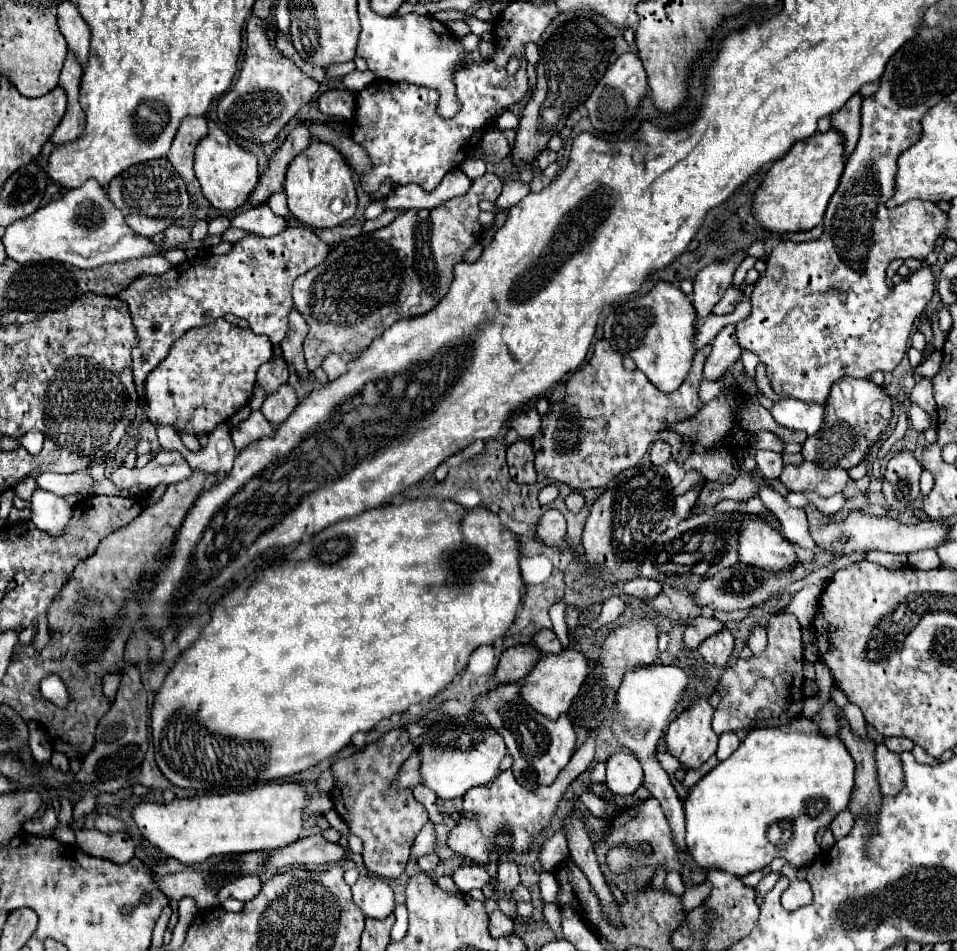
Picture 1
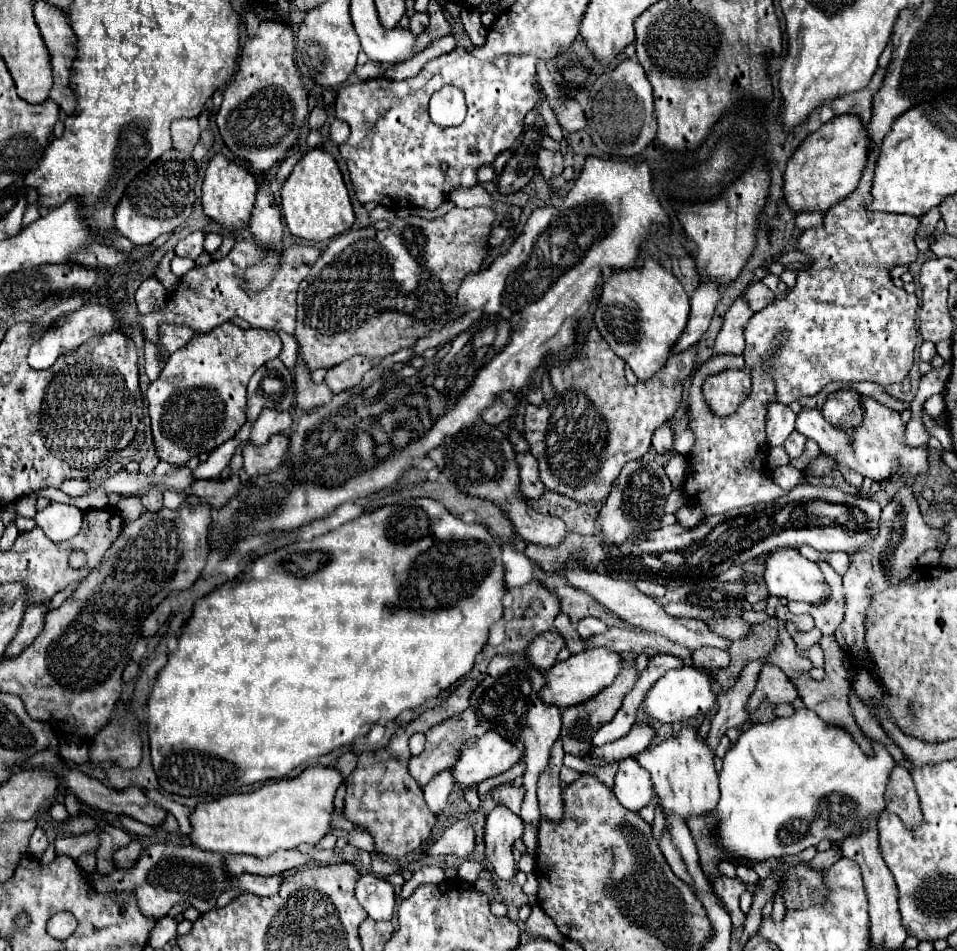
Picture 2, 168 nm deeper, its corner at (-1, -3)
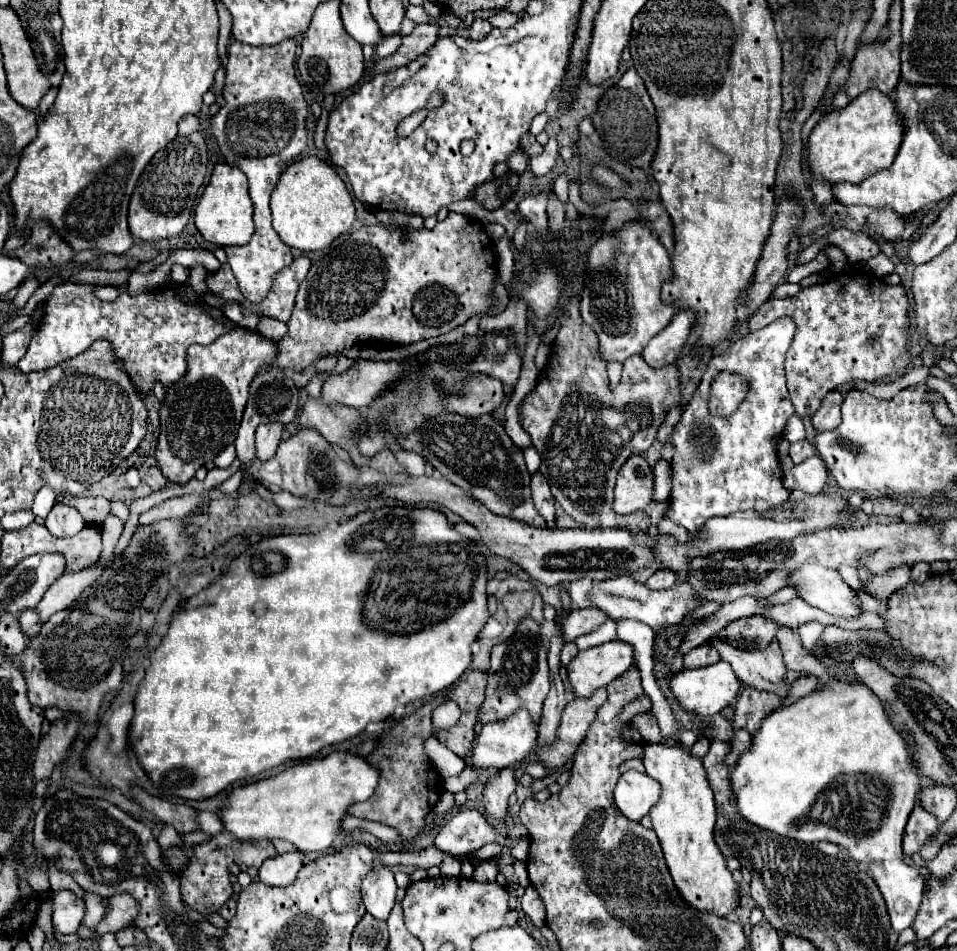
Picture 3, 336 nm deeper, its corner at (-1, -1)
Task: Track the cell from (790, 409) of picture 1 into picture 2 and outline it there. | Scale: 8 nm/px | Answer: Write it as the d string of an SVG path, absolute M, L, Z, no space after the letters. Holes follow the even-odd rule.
M862 396L862 424L856 428L834 428L822 418L820 410L804 410L796 418L796 430L806 438L812 438L822 454L830 456L838 466L850 468L864 478L872 480L890 480L896 474L904 478L918 478L928 474L928 448L910 448L904 444L906 424L900 418L900 412L886 408L872 396Z

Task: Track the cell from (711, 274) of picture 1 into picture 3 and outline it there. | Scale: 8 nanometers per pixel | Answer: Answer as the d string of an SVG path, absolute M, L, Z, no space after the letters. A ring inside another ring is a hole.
M678 308L672 322L658 336L654 336L642 352L646 364L652 368L664 368L668 364L674 364L682 348L688 344L690 332L694 328L694 318L694 310Z

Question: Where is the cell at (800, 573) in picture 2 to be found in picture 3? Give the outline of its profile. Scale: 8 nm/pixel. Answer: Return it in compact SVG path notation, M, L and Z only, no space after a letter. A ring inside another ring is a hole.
M816 564L812 570L800 568L798 572L790 574L788 582L788 586L798 592L798 598L814 608L820 608L838 618L858 616L858 600L836 570L828 570Z

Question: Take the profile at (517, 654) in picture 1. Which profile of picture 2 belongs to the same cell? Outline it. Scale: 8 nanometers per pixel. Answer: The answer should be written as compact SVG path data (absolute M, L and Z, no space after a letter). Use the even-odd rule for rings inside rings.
M548 630L534 638L526 654L530 662L534 662L540 670L548 670L550 666L556 664L556 656L562 650L562 646L564 646L564 636L558 630Z

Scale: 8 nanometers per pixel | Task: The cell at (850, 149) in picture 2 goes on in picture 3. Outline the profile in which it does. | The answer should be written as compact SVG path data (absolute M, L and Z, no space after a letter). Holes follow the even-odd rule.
M870 90L870 92L854 98L846 108L832 110L830 114L826 114L814 126L814 130L812 130L810 138L808 138L806 164L808 164L808 170L810 170L812 178L828 180L830 184L838 184L838 182L858 184L864 178L868 178L872 172L888 168L896 158L900 142L902 142L902 124L900 124L898 116L896 116L896 108L894 108L892 98L886 98L878 90Z

